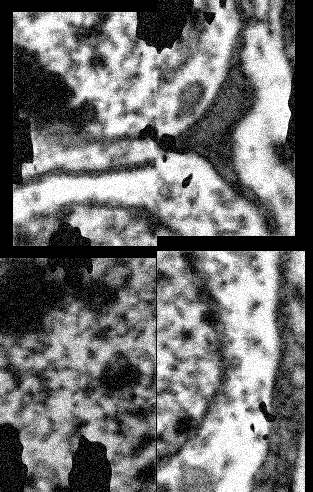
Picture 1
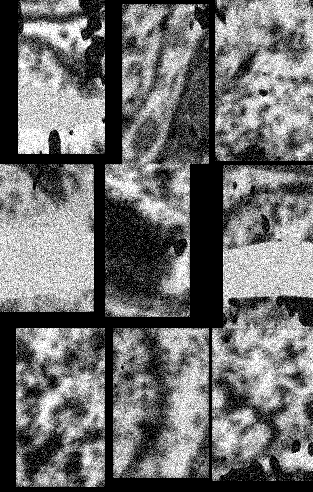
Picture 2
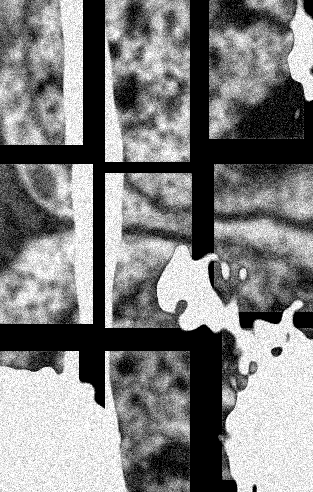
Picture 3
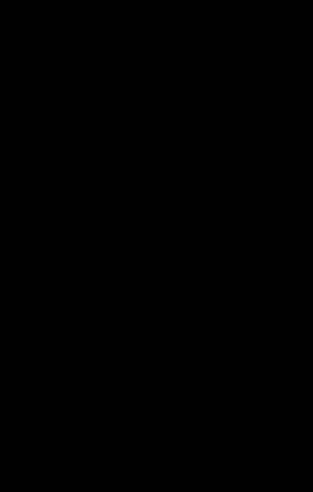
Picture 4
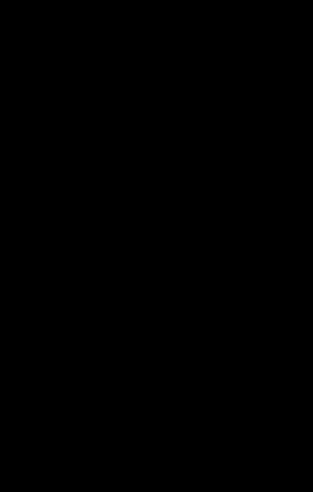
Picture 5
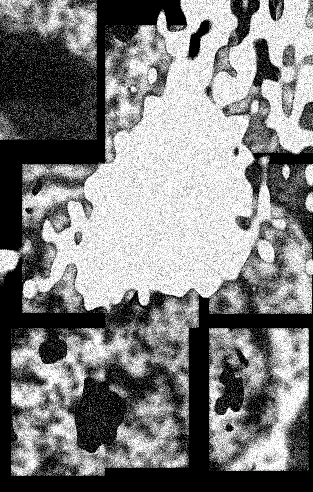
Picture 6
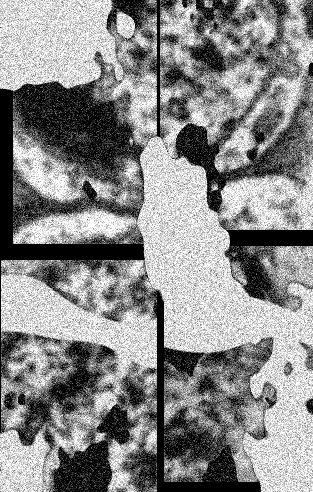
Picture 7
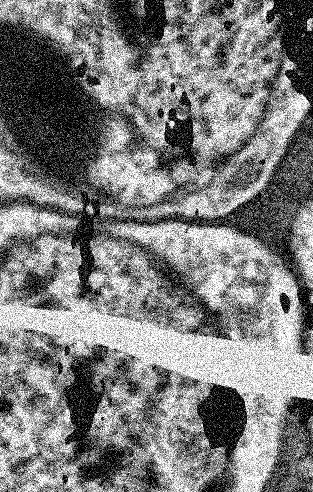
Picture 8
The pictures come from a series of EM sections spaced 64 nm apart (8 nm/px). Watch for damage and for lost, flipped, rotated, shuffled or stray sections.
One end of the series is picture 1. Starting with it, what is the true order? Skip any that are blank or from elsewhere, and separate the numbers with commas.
1, 3, 7, 2, 8, 6

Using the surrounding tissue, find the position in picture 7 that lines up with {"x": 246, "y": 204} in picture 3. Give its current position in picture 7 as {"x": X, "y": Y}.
{"x": 119, "y": 199}

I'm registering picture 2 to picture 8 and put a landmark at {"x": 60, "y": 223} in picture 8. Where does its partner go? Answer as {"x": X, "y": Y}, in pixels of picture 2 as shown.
{"x": 276, "y": 177}

